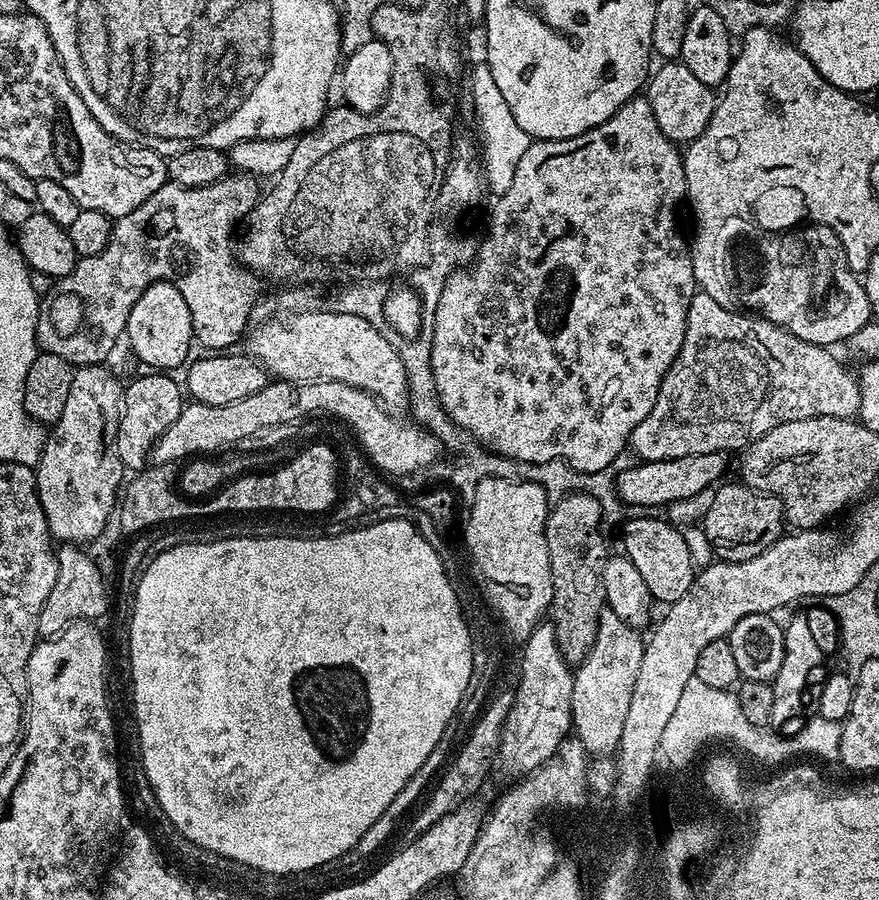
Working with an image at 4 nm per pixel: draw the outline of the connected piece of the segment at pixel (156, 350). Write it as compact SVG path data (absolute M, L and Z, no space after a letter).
M165 280L154 282L140 295L138 302L128 315L126 341L132 347L132 352L144 364L149 364L152 370L183 369L189 363L194 349L194 333L192 330L192 315L190 306L186 306L186 298L173 284Z

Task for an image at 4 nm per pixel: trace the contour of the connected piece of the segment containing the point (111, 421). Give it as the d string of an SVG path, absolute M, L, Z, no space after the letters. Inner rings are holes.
M90 364L80 366L72 373L70 394L62 414L47 433L40 460L34 466L36 493L42 502L48 528L56 542L88 546L102 533L102 528L112 507L118 504L118 493L126 480L126 470L118 458L116 431L120 421L120 409L124 403L125 385L108 369L108 366Z

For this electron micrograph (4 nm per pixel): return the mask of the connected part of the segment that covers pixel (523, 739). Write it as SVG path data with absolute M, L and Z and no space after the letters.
M541 622L530 634L528 640L523 641L524 657L520 660L520 681L516 684L516 692L512 696L512 708L504 720L504 729L500 731L499 759L504 759L504 764L512 772L525 774L546 762L559 744L570 736L572 727L572 681L573 669L566 663L556 641L556 630L551 623Z

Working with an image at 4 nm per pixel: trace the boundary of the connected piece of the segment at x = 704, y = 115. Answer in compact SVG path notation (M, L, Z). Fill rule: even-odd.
M664 62L661 68L651 73L646 81L646 98L650 102L650 110L654 110L654 118L658 118L658 126L666 138L674 142L691 142L704 133L718 103L718 96L708 88L686 66L679 62Z

